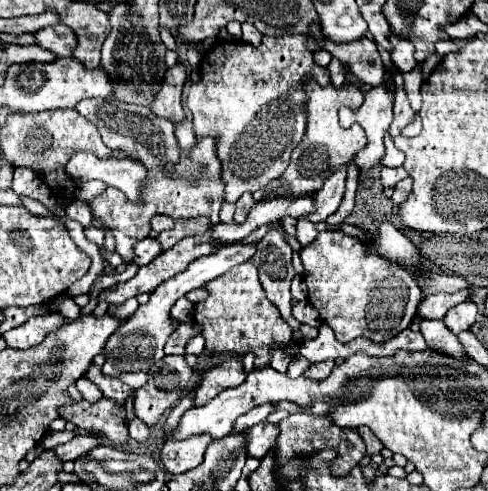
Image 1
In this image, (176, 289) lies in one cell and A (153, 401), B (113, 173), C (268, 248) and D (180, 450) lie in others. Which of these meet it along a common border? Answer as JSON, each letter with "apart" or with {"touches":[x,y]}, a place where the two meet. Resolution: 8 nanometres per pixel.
{"A":{"touches":[148,373]},"B":"apart","C":{"touches":[255,251]},"D":"apart"}

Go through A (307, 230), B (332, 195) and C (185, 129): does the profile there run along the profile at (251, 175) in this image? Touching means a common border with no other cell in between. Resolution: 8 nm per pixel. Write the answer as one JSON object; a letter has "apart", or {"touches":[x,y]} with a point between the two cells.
{"A":"apart","B":"apart","C":{"touches":[193,125]}}

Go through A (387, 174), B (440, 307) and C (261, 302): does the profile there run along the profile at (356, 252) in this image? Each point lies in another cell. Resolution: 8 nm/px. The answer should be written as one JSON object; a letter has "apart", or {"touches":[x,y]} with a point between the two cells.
{"A":"apart","B":{"touches":[418,307]},"C":"apart"}

